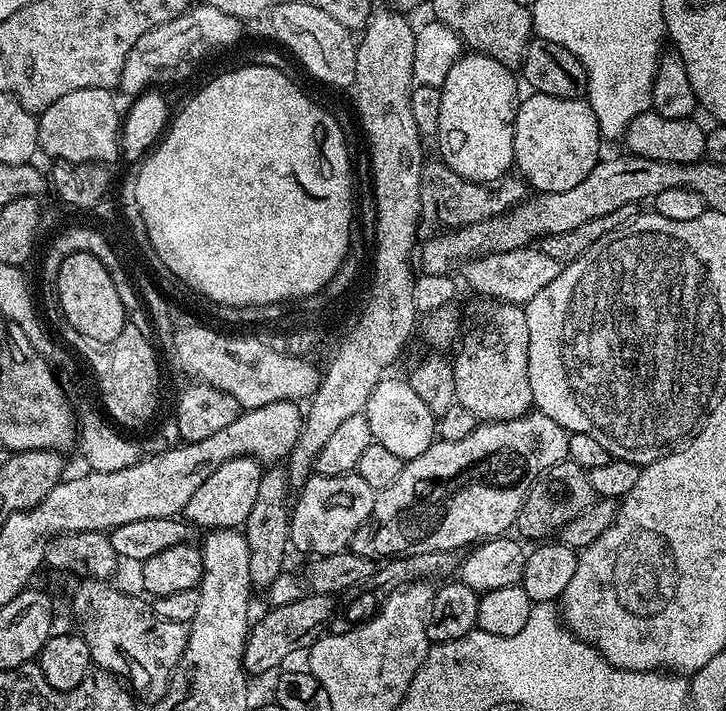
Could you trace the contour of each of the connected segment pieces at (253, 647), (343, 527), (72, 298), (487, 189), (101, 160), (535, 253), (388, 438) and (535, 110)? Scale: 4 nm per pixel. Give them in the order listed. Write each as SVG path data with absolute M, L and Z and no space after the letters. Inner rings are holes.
M306 594L298 602L290 602L277 608L269 607L268 613L257 624L255 621L251 625L244 647L244 670L249 677L256 678L263 672L275 673L287 656L294 655L299 648L311 648L325 635L327 628L324 627L332 620L332 600L333 597L328 594Z
M356 472L345 476L309 476L303 488L299 489L297 498L291 505L291 543L300 552L313 552L313 557L340 556L351 545L354 534L372 518L374 502L378 492L370 488Z
M76 253L65 258L61 272L57 276L58 296L64 297L65 312L69 320L99 341L109 341L121 334L125 325L122 301L118 298L117 287L114 286L110 272L92 254Z
M436 158L429 159L423 167L423 180L420 183L420 215L427 223L429 220L432 224L444 224L440 226L448 230L468 228L472 224L486 222L492 216L501 216L526 196L526 191L524 192L526 184L520 178L515 178L516 180L504 178L493 186L464 180Z
M87 88L86 90L73 90L58 98L44 112L38 116L38 142L39 151L45 152L56 162L66 164L102 164L111 165L111 160L121 159L121 109L116 109L116 100L107 88Z
M536 246L481 254L463 265L464 280L474 291L481 292L484 296L492 296L488 298L496 302L521 306L529 304L534 294L538 294L538 290L550 286L550 282L558 278L561 267L560 262L550 258Z
M391 376L381 378L378 386L374 386L363 410L364 417L370 425L373 441L378 446L390 450L390 453L403 462L415 462L422 454L426 454L426 450L430 450L430 446L438 439L437 416L431 412L425 402L422 402L421 398L418 398L417 391L407 379L399 380L398 377Z
M537 92L519 101L514 122L514 164L517 169L520 167L519 175L531 187L533 184L536 192L574 190L574 186L578 186L578 182L582 182L582 178L586 178L586 174L590 174L590 170L600 163L600 144L602 137L598 130L598 118L594 118L594 110L588 105L587 99L567 100Z

